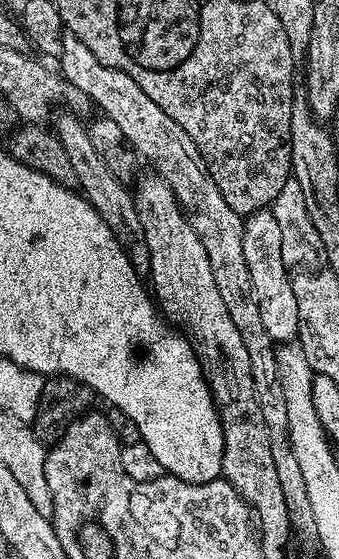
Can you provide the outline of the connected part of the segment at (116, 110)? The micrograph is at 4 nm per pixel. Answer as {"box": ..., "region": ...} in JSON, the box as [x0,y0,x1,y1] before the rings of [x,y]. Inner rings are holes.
{"box":[58,32,318,542],"region":[[[65,32],[62,39],[62,55],[58,59],[58,72],[64,80],[71,83],[83,98],[89,97],[100,108],[103,116],[114,119],[118,127],[122,127],[122,135],[136,150],[141,158],[149,161],[151,168],[168,184],[170,191],[178,199],[184,210],[190,227],[202,239],[202,247],[206,247],[206,259],[210,259],[210,272],[214,275],[214,283],[218,292],[226,302],[226,311],[230,311],[230,320],[238,327],[238,335],[242,335],[242,343],[250,354],[250,375],[254,375],[254,391],[258,395],[258,407],[262,411],[262,420],[266,423],[266,435],[270,435],[270,456],[274,458],[274,471],[278,474],[278,483],[282,487],[282,499],[286,499],[288,522],[295,534],[304,541],[315,542],[318,535],[318,523],[314,523],[314,510],[310,504],[310,495],[306,491],[306,482],[298,459],[294,459],[294,447],[290,443],[290,418],[286,408],[286,398],[282,392],[282,379],[278,375],[276,362],[276,345],[266,335],[266,327],[262,323],[262,311],[258,311],[258,303],[252,296],[250,271],[246,268],[246,255],[242,251],[242,235],[244,234],[244,217],[230,211],[230,203],[222,199],[222,191],[218,191],[218,183],[204,166],[198,147],[194,147],[194,139],[126,75],[126,71],[118,71],[114,67],[106,67],[90,52],[90,47],[82,43],[72,33]]]}

